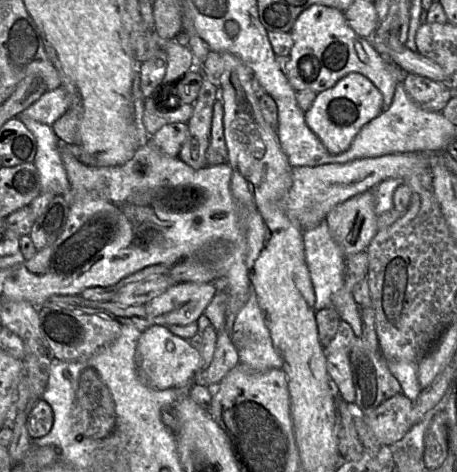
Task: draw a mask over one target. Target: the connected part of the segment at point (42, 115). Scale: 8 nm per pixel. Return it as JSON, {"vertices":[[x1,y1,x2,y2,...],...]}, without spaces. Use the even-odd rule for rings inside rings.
{"vertices":[[64,88,47,91,22,114,50,127,68,111,68,96]]}

